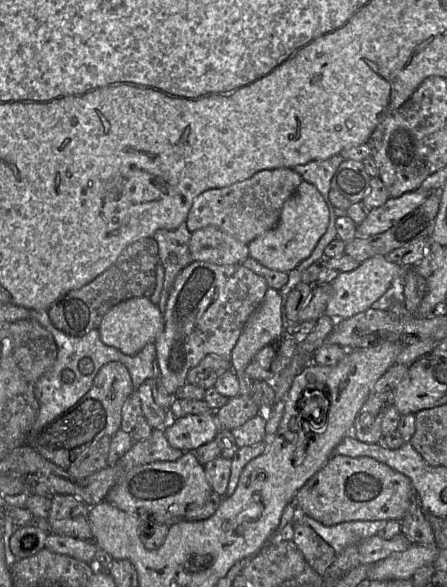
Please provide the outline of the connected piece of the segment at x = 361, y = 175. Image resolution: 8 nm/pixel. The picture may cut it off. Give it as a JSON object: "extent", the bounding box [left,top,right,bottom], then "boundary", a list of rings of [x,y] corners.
{"extent":[331,160,370,203],"boundary":[[[344,160],[332,177],[331,187],[351,203],[356,203],[369,193],[370,180],[362,161]]]}

